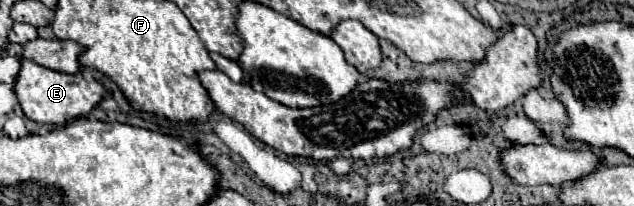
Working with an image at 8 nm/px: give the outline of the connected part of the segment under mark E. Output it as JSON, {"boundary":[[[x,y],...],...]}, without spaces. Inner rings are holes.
{"boundary":[[[22,59],[22,67],[16,79],[16,97],[22,105],[22,111],[28,119],[36,123],[48,123],[48,125],[64,125],[76,117],[88,115],[106,95],[110,95],[108,87],[102,81],[88,81],[80,73],[68,75],[60,71],[46,69],[42,65],[36,65],[28,59]]]}

